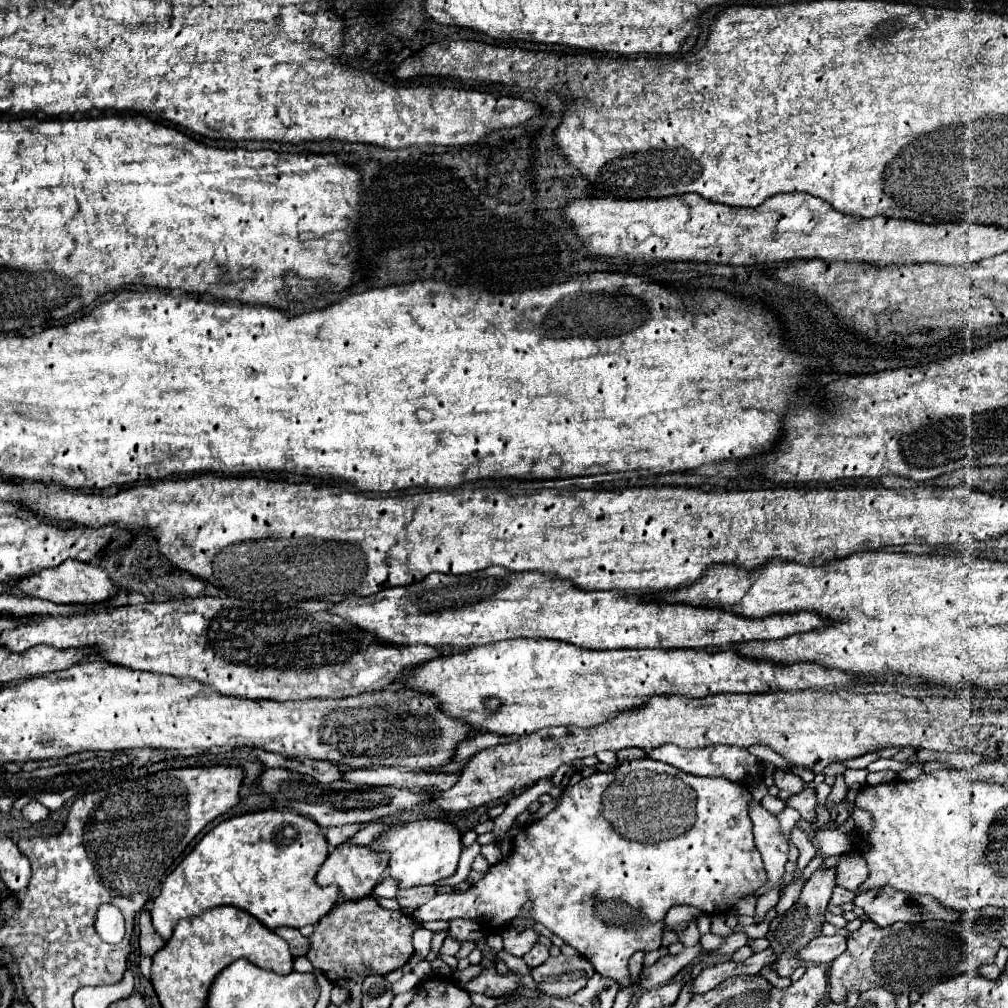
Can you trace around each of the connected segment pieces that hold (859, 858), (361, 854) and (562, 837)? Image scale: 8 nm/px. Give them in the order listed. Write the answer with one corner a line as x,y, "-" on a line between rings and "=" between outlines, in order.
848,854
838,862
838,878
836,878
838,886
850,892
858,892
858,888
866,878
868,878
868,864
862,854
=
344,842
328,854
326,862
320,866
320,870
316,874
316,882
320,886
338,884
340,892
346,900
358,900
358,898
364,898
372,892
372,888
382,878
386,866
388,866
388,854
386,852
374,852
368,846
356,846
356,844
=
650,758
644,760
632,760
632,762
624,762
620,764
616,770
612,772
596,772
588,778
582,778
576,786
570,786
562,792
556,808
546,814
542,820
530,824
528,828
522,828
514,840
512,840
512,854
504,860
500,860
498,864
490,866
488,874
472,884
464,894
436,894
432,900
428,900
424,906
414,910
414,918
418,918
418,922
428,922
428,920
452,920
452,918
466,918
466,920
474,920
482,926
490,926
490,928
502,928
508,922
516,920
516,918
528,918
534,922
544,924
550,932
554,932
556,936
560,936
566,944
574,946
584,958
588,958
592,962
592,966
596,968
598,974
614,978
620,982
620,988
628,986
628,958
642,950
656,950
662,946
662,936
666,930
664,918
666,912
676,906
676,904
688,904
694,906
706,914
720,914
720,912
728,912
734,908
734,904
746,896
756,894
756,890
766,882
766,870
760,858
760,852
754,846
754,834
752,834
752,820
748,816
748,808
750,808
752,796
748,792
748,788
744,784
738,782
730,782
728,778
700,778
694,774
686,774
678,768
672,768
668,764
662,762
654,762

